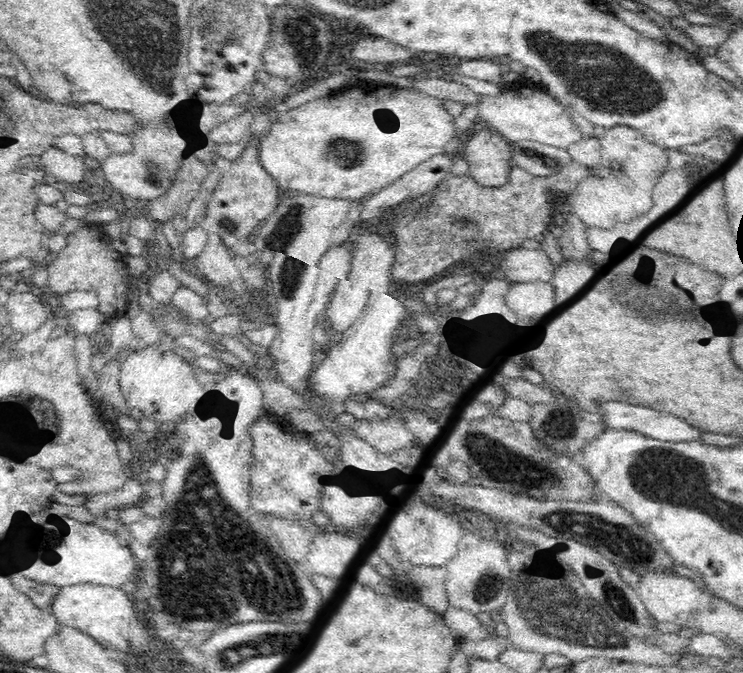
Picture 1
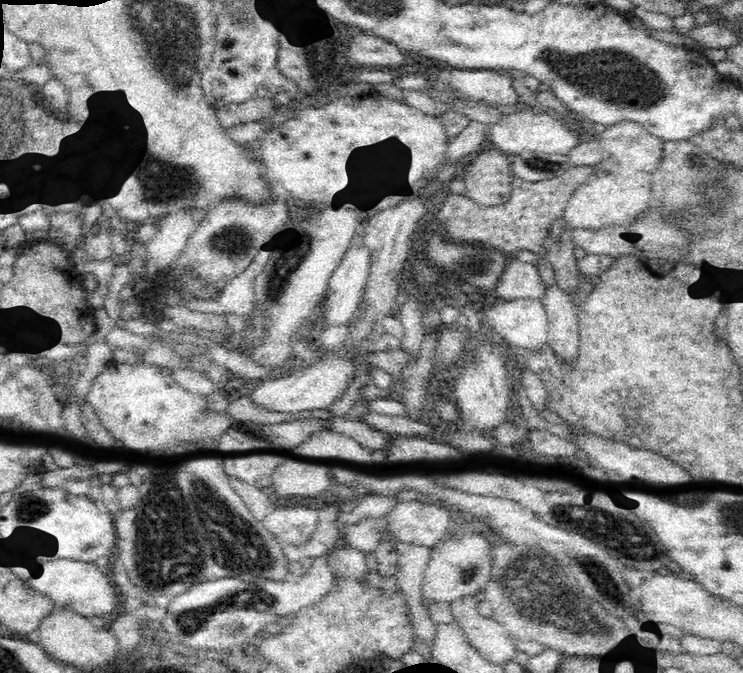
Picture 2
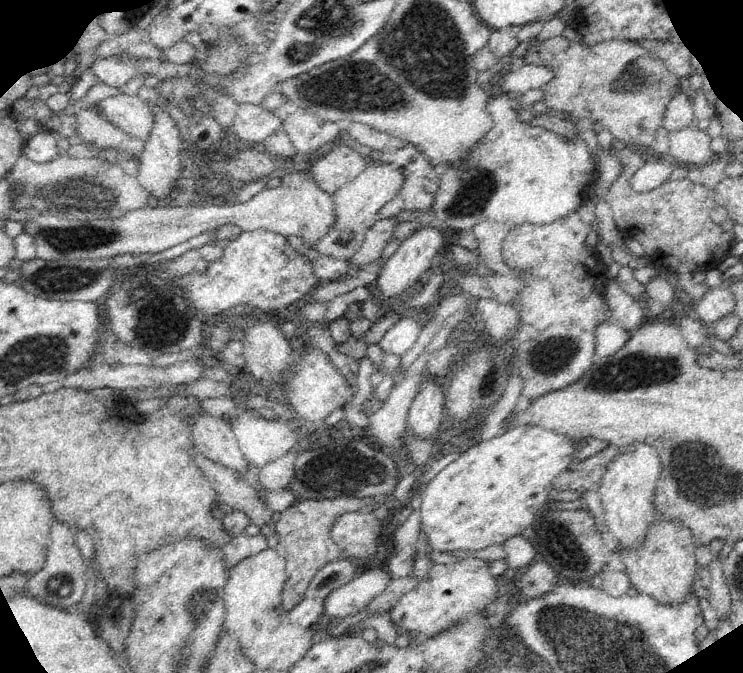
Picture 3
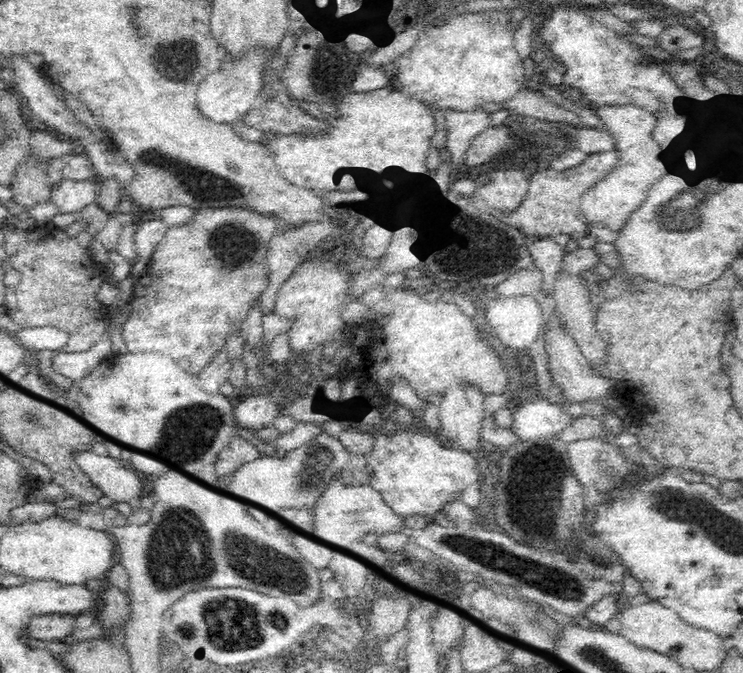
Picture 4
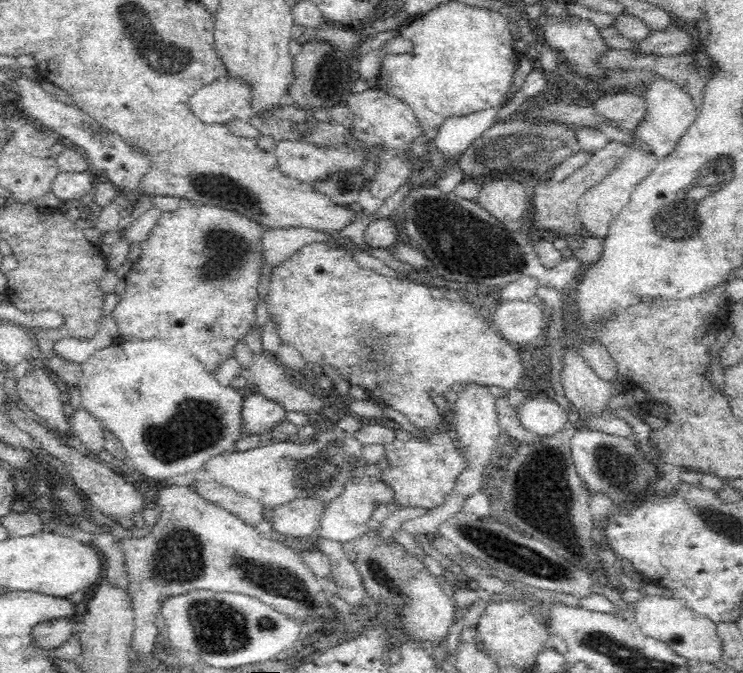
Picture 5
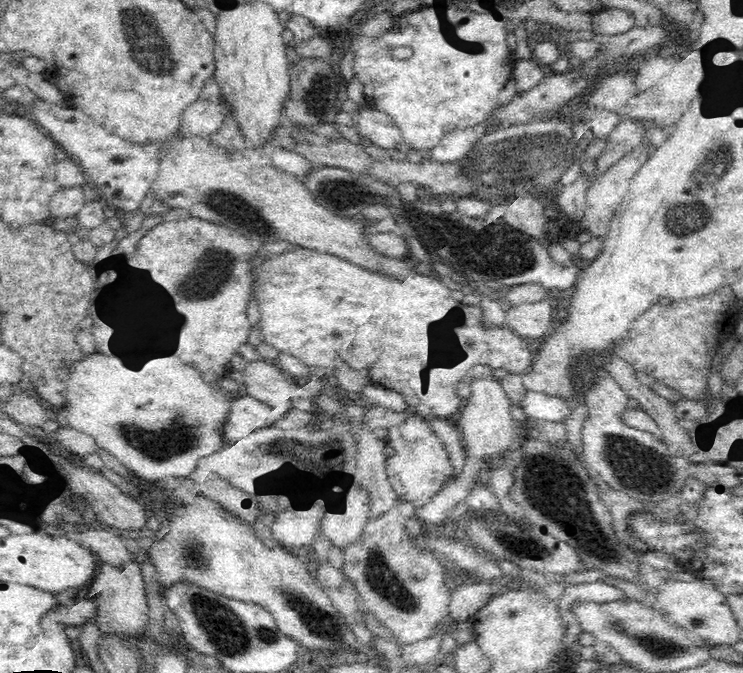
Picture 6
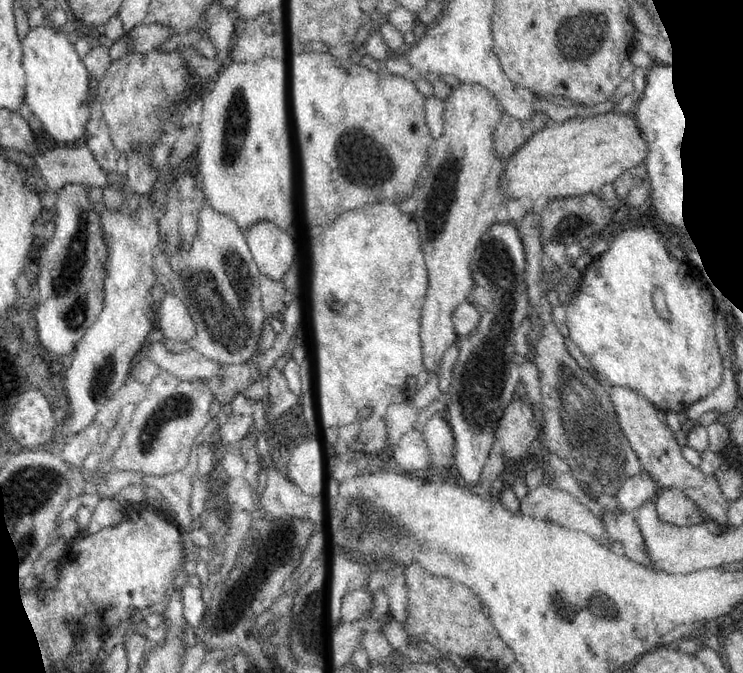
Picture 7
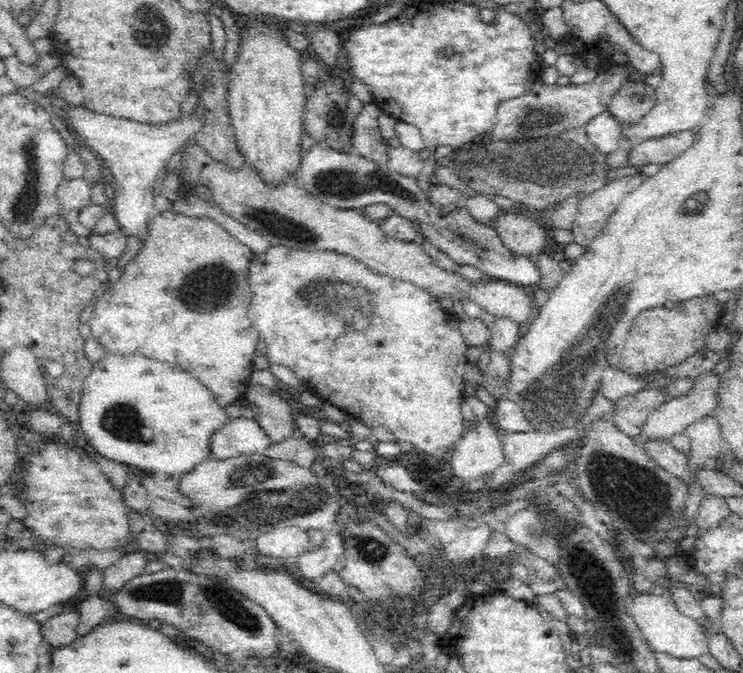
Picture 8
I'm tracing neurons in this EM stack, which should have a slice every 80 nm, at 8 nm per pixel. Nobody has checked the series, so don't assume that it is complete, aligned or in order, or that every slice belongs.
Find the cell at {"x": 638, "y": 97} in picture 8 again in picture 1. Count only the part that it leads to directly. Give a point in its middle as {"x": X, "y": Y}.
{"x": 623, "y": 187}

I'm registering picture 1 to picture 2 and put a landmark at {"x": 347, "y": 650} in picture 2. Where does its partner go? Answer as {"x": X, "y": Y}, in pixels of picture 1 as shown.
{"x": 361, "y": 664}

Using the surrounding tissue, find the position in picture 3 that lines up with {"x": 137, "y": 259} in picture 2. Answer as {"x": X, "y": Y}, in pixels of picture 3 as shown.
{"x": 620, "y": 300}

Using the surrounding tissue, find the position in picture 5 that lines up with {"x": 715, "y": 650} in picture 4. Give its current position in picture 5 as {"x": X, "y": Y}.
{"x": 724, "y": 640}

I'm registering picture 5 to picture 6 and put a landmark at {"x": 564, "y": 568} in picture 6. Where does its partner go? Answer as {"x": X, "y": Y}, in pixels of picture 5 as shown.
{"x": 551, "y": 580}

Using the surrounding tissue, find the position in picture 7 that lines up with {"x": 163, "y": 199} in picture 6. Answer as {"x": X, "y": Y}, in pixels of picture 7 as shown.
{"x": 444, "y": 89}

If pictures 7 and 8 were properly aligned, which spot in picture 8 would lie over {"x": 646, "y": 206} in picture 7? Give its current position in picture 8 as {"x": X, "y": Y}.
{"x": 337, "y": 29}

